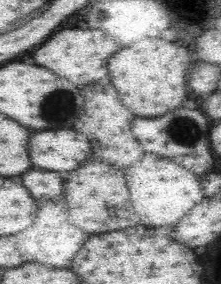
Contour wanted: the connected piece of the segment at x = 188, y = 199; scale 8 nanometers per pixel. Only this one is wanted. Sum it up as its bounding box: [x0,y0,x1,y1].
[126,154,202,228]

